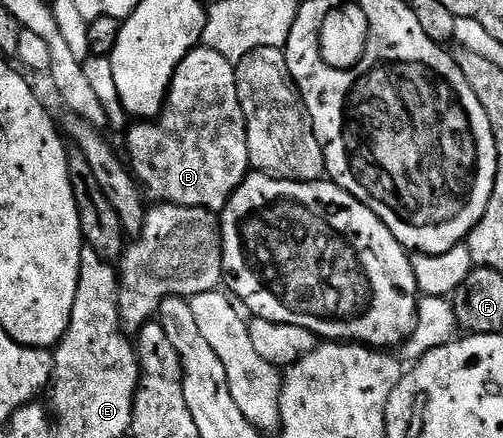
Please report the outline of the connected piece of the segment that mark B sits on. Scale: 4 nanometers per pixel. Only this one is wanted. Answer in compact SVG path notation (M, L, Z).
M198 45L179 64L159 117L130 125L128 136L132 173L150 199L170 206L224 210L233 190L251 170L234 63Z

